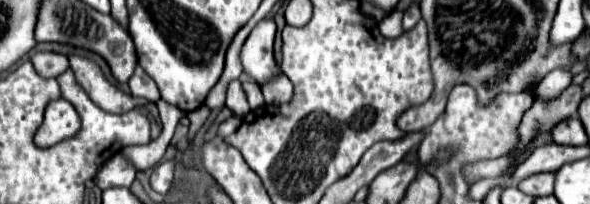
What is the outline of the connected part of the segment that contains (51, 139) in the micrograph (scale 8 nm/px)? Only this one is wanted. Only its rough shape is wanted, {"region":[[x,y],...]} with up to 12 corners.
{"region":[[57,97],[45,109],[35,135],[39,147],[51,147],[79,131],[79,115]]}

